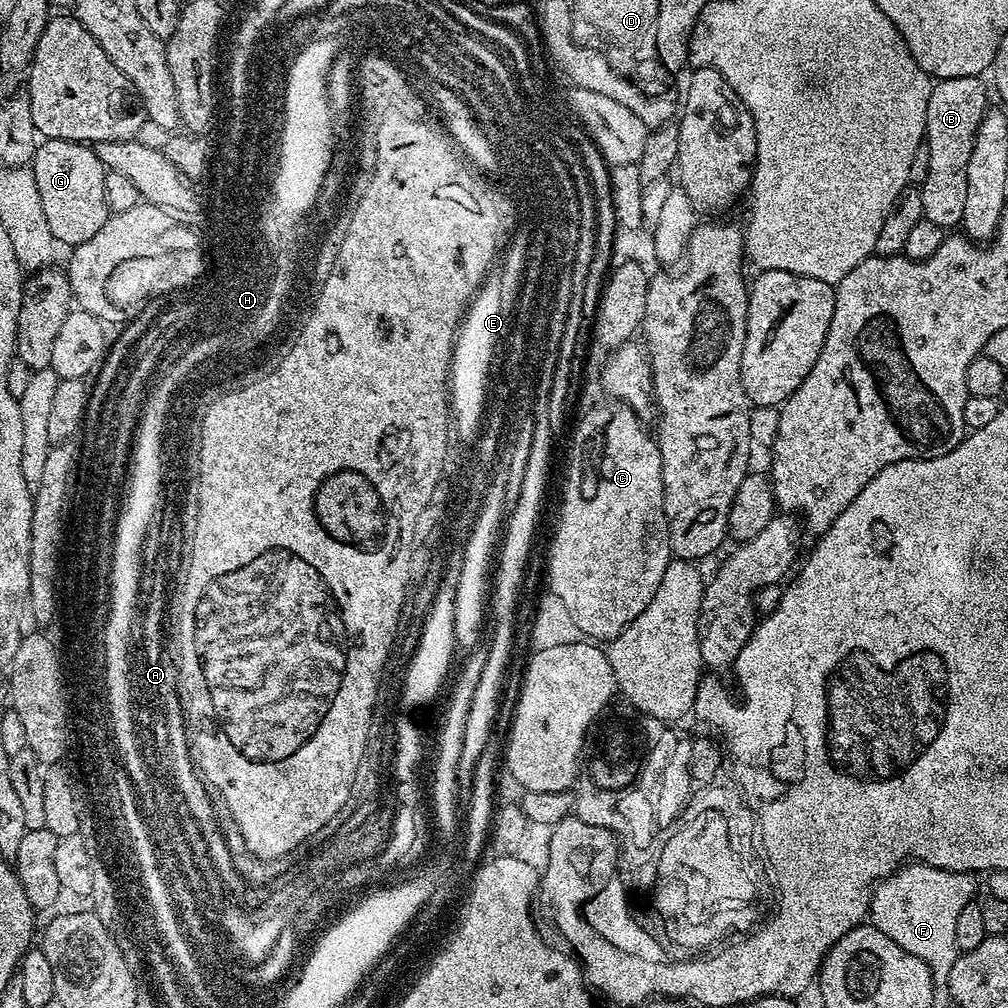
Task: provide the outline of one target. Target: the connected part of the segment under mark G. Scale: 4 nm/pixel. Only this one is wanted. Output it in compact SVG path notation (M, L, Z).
M45 139L37 147L30 167L34 182L38 182L42 214L46 214L46 223L57 245L75 246L102 230L110 213L106 202L106 169L95 147L78 140Z

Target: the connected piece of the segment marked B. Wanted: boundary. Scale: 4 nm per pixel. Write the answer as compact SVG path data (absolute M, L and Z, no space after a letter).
M979 76L936 80L930 90L930 102L926 105L924 138L930 146L930 170L926 182L919 185L922 210L925 220L935 222L945 230L955 229L952 227L960 224L962 210L966 207L966 168L974 150L978 126L990 107L984 82Z

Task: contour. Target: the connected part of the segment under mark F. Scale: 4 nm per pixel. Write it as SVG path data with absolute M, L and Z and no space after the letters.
M919 862L905 863L873 887L870 897L870 923L873 928L882 930L882 934L886 934L890 942L898 942L898 946L902 946L906 954L922 958L922 962L926 962L926 966L930 966L937 977L947 977L958 955L954 942L958 913L962 911L962 906L973 903L976 880L977 877L971 872L951 872Z

